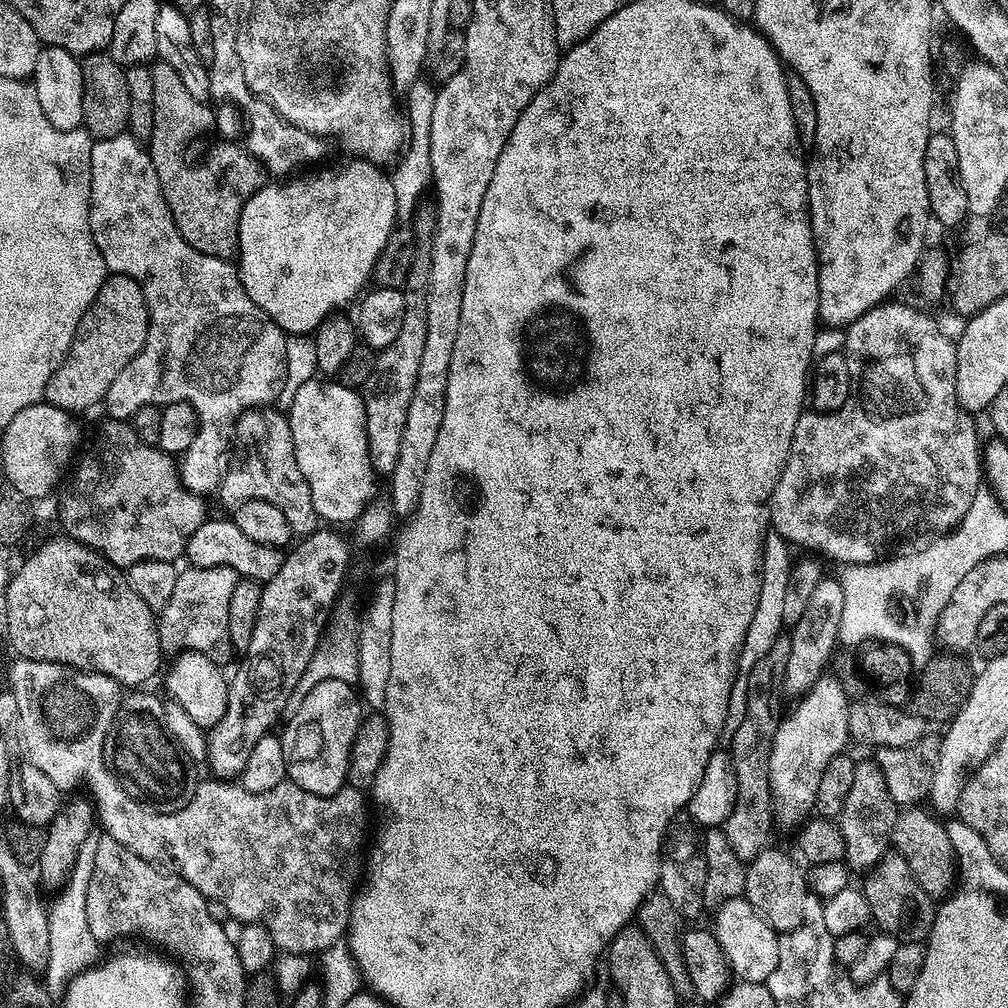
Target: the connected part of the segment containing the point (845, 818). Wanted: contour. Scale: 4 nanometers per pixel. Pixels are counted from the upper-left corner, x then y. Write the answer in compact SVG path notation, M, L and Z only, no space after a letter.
M860 760L854 770L854 783L850 785L850 794L842 806L838 823L844 839L844 860L853 873L867 873L884 859L890 848L890 837L898 806L886 790L885 779L879 767L871 760Z

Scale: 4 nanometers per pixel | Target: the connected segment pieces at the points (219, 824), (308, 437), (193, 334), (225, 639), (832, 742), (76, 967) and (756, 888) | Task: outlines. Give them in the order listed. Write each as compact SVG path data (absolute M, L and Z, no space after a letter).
M19 658L13 661L8 668L7 687L18 701L18 741L24 747L23 759L38 766L58 789L67 790L79 780L86 780L92 791L90 796L99 827L104 827L103 831L114 838L114 842L126 846L126 850L144 860L167 865L207 900L222 902L229 917L244 924L266 926L281 953L318 954L347 933L352 901L366 868L364 827L368 824L368 812L364 809L365 793L361 789L345 786L332 796L319 796L302 790L302 786L285 782L274 786L274 790L254 794L239 783L209 778L197 783L194 798L190 798L187 806L161 810L143 800L135 800L108 766L108 732L120 708L121 685L109 676L82 672L62 664Z
M313 378L298 386L286 415L294 458L298 458L298 470L310 486L314 510L329 525L351 525L368 507L378 483L366 442L363 395L331 379Z
M121 134L97 139L93 143L92 153L90 154L89 222L94 242L106 262L109 273L123 274L134 278L138 282L138 286L142 286L142 294L146 298L146 306L148 307L148 340L145 342L143 350L126 366L126 370L122 370L122 374L118 374L118 378L114 378L114 383L110 385L110 390L104 396L102 408L109 412L107 415L111 419L128 422L131 421L136 411L142 410L143 407L148 405L163 406L174 402L182 402L183 400L186 401L196 411L198 427L194 442L190 442L190 446L179 457L178 477L180 483L189 492L195 492L201 498L207 497L207 492L215 493L220 487L222 465L225 463L226 453L229 451L230 441L234 436L236 420L248 408L271 405L275 401L276 395L282 390L284 379L286 378L286 342L288 341L288 336L261 308L254 306L254 302L250 302L250 298L240 281L237 269L229 261L219 260L210 254L202 254L198 250L194 250L194 246L190 246L185 242L178 230L178 226L174 222L174 218L170 214L170 210L166 206L166 198L162 194L162 186L158 182L158 174L154 174L154 162L148 156L147 147L137 137L131 134Z
M230 566L209 568L185 567L174 582L174 595L158 613L161 649L191 650L204 652L206 658L225 662L234 656L230 642L230 597L238 579Z
M823 674L797 700L800 701L793 706L792 713L785 720L783 717L776 726L770 754L770 786L775 819L779 823L781 820L784 824L799 825L809 815L807 812L811 813L816 807L818 782L830 758L841 755L847 749L844 747L850 744L850 697L839 679Z
M95 835L86 838L78 850L76 861L63 881L62 889L48 904L50 922L50 958L42 969L42 983L54 998L63 997L64 990L79 972L97 963L96 948L98 941L90 934L90 922L86 922L86 890L90 886L90 874L94 870L94 850L98 850Z
M769 846L762 849L752 860L747 861L744 869L746 886L743 899L748 900L750 906L754 906L754 910L758 910L760 917L777 934L793 931L801 924L802 906L810 894L805 869L795 859L793 860L782 849Z

